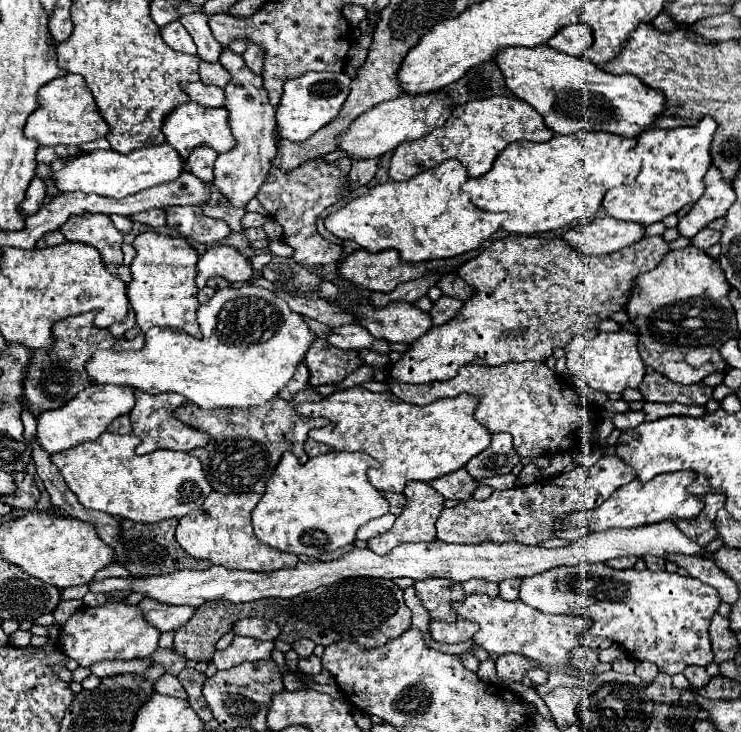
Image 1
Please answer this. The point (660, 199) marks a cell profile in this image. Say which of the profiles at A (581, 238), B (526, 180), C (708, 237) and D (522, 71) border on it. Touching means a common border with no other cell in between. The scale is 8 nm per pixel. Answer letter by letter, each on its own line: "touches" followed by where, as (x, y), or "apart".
A: touches (625, 220)
B: touches (625, 181)
C: apart
D: touches (643, 131)

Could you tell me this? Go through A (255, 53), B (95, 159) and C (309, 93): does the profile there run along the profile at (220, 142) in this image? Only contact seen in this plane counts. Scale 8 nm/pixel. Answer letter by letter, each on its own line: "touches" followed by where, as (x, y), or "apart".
A: apart
B: touches (175, 150)
C: apart

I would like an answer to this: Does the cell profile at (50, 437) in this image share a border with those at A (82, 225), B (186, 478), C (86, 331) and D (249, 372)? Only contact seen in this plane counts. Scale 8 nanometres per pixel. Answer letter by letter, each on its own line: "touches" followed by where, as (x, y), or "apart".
A: apart
B: touches (79, 443)
C: touches (65, 404)
D: touches (113, 385)

